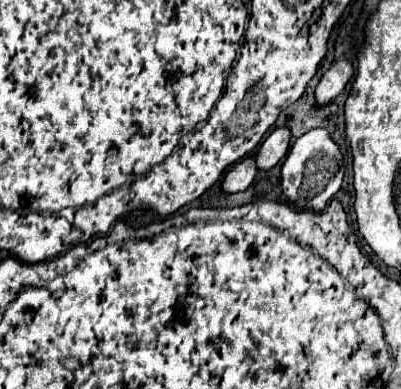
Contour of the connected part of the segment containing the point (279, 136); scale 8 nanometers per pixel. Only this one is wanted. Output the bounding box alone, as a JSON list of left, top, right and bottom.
[257,127,293,171]

